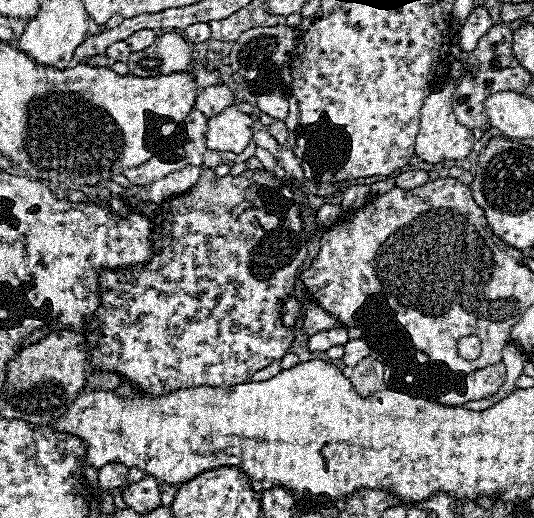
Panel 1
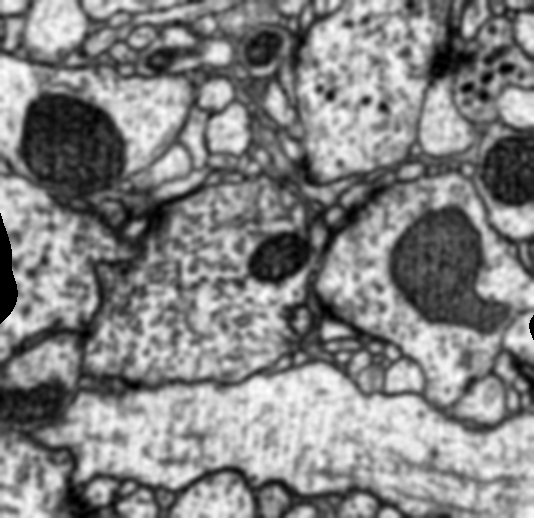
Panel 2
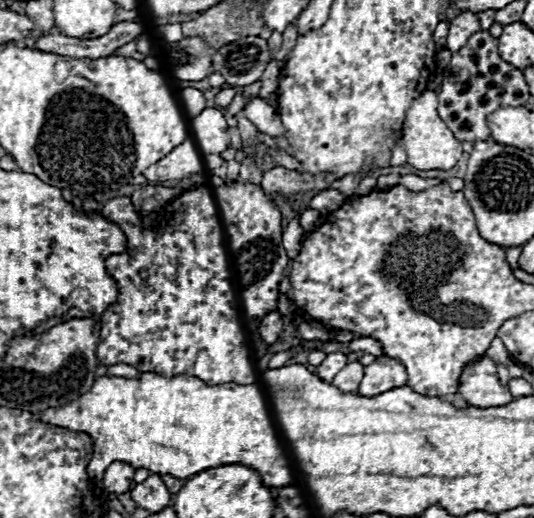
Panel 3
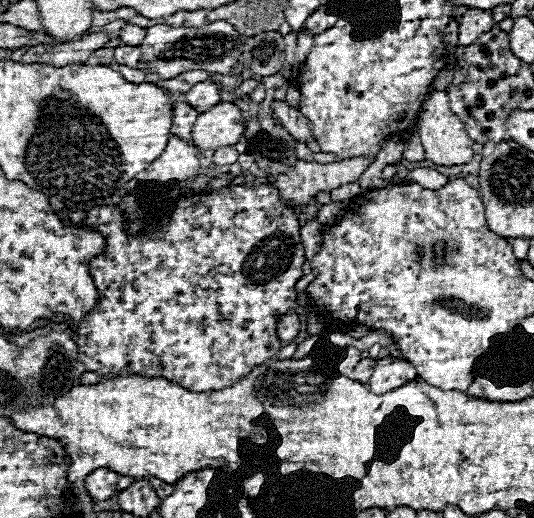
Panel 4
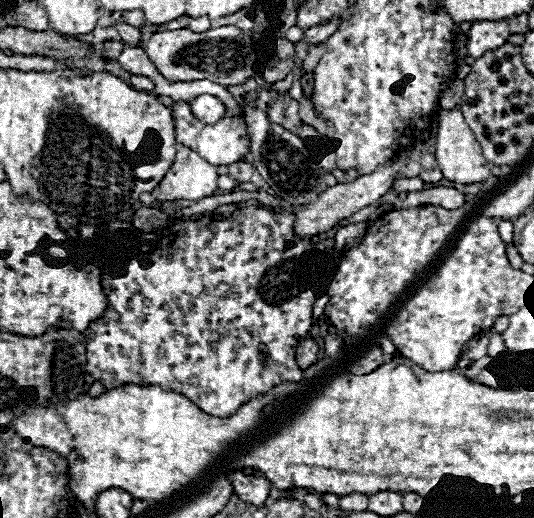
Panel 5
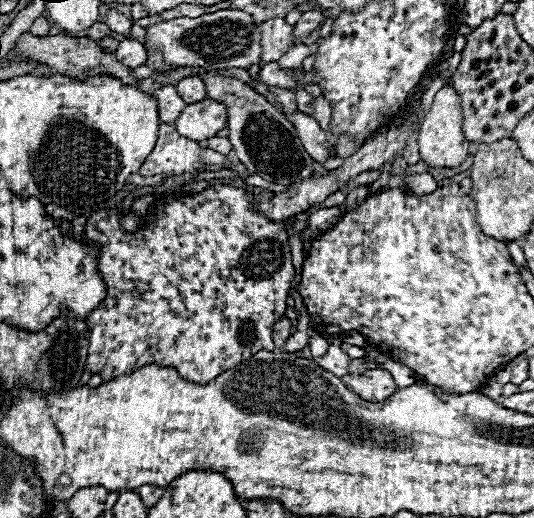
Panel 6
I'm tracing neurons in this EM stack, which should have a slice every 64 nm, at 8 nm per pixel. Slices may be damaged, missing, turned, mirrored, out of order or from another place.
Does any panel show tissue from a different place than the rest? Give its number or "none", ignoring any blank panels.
none

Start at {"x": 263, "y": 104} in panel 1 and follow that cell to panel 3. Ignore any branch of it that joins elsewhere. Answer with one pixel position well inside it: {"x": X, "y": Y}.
{"x": 263, "y": 116}

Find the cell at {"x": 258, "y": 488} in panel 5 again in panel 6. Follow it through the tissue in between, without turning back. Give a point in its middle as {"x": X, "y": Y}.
{"x": 267, "y": 514}

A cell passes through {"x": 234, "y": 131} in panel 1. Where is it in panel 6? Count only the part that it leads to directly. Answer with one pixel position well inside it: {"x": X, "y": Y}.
{"x": 203, "y": 121}

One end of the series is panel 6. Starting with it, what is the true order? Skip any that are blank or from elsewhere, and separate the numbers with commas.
6, 5, 4, 3, 2, 1

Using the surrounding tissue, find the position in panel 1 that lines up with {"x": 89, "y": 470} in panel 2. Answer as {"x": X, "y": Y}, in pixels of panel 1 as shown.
{"x": 96, "y": 459}

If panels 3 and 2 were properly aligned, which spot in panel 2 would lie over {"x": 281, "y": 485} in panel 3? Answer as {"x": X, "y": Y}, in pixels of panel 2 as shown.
{"x": 257, "y": 489}

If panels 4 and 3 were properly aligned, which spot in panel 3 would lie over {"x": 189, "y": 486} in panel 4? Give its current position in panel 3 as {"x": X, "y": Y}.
{"x": 198, "y": 483}

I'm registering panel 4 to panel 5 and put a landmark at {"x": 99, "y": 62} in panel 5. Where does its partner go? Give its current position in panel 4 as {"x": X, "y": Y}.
{"x": 95, "y": 57}

